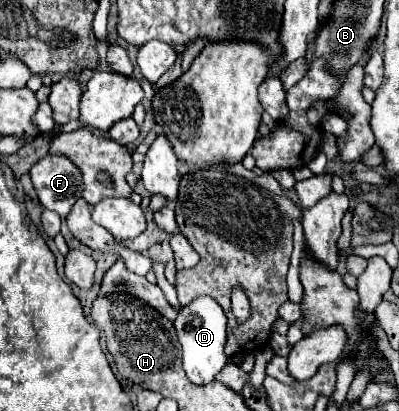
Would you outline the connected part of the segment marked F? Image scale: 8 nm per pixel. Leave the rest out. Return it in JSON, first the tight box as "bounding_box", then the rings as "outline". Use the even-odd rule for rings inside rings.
{"bounding_box":[29,155,81,217],"outline":[[[47,155],[29,171],[41,205],[67,217],[73,201],[81,197],[81,171],[63,155]]]}

